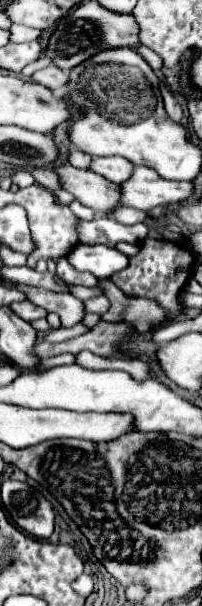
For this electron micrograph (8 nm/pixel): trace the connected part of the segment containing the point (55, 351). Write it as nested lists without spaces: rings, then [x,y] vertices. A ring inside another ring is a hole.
[[[101,319],[95,327],[91,327],[87,333],[83,333],[79,337],[73,337],[69,341],[55,343],[55,345],[39,341],[33,351],[39,359],[55,357],[55,355],[61,355],[61,353],[77,355],[83,349],[89,349],[91,353],[101,355],[101,357],[109,357],[109,355],[115,353],[115,343],[121,341],[129,333],[131,333],[131,327],[125,325],[125,323],[105,323]]]

